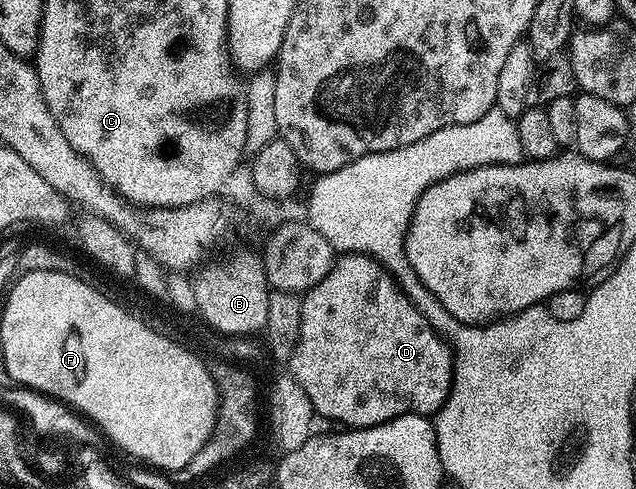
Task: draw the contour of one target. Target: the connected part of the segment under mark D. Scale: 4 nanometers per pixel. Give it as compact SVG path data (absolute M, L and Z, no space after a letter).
M362 253L340 254L334 260L333 270L314 289L310 289L301 297L301 306L303 307L303 327L299 331L299 343L295 347L292 359L287 363L287 369L297 380L299 387L303 387L307 399L311 399L314 414L318 418L326 417L329 421L338 421L341 424L338 426L341 427L370 429L372 425L382 425L408 413L435 415L449 398L449 392L453 386L453 350L449 342L427 324L425 316L410 303L409 296L397 284L397 278L390 275L375 258Z

